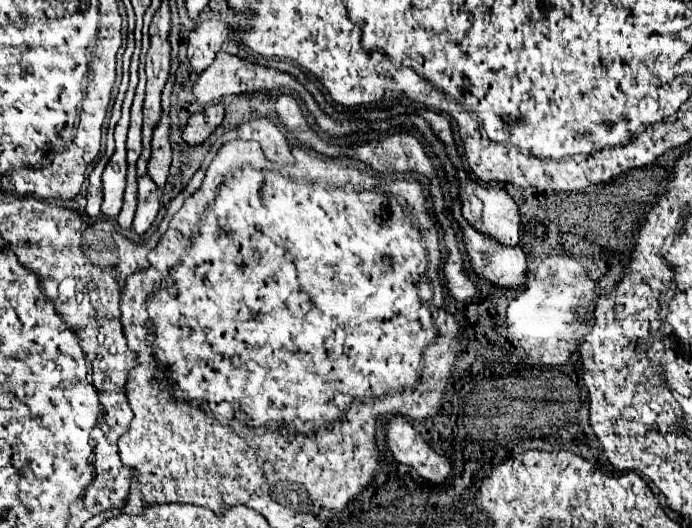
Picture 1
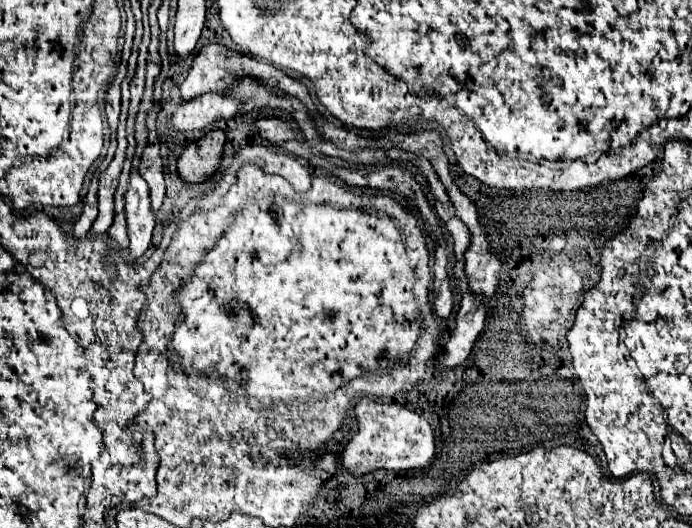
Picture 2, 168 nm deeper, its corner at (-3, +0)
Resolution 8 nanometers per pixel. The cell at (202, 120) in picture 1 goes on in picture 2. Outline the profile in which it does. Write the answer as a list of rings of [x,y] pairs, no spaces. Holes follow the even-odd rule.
[[[222,129],[208,131],[204,137],[186,145],[178,159],[178,173],[188,183],[200,183],[216,171],[222,157],[226,135]]]

